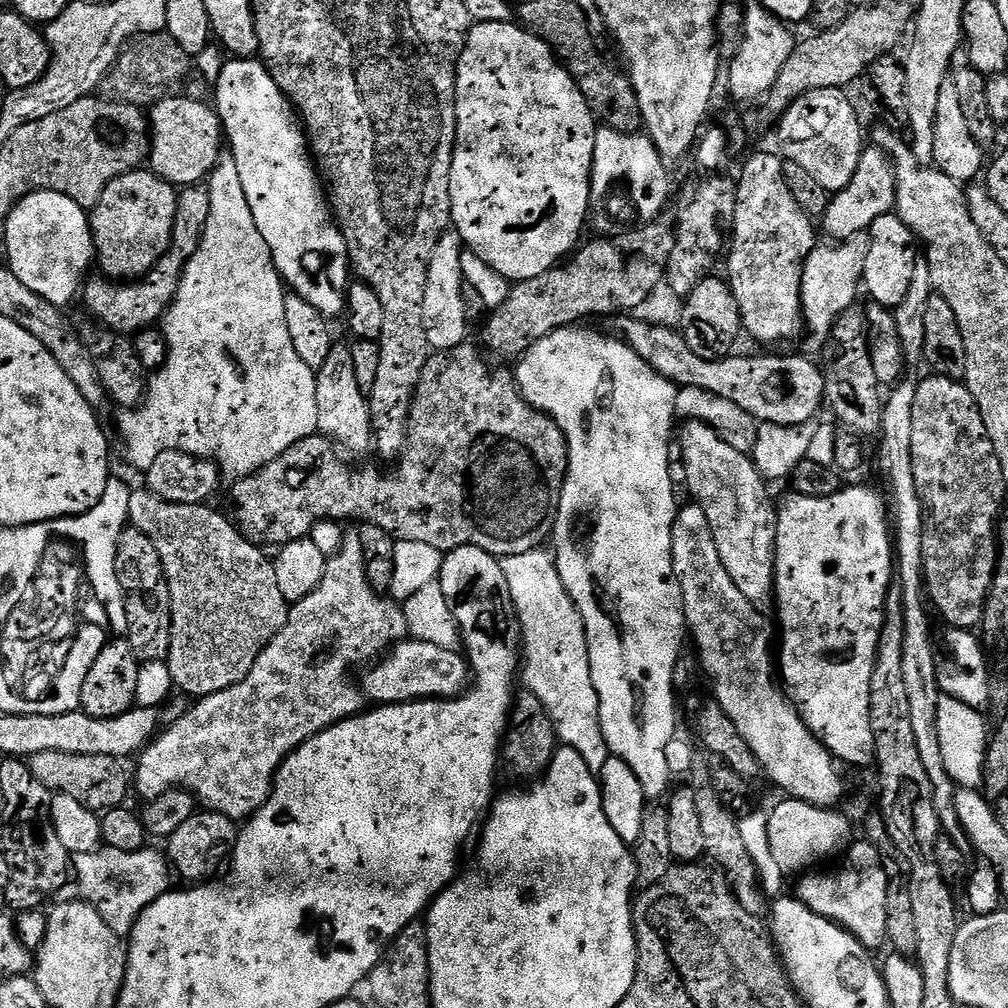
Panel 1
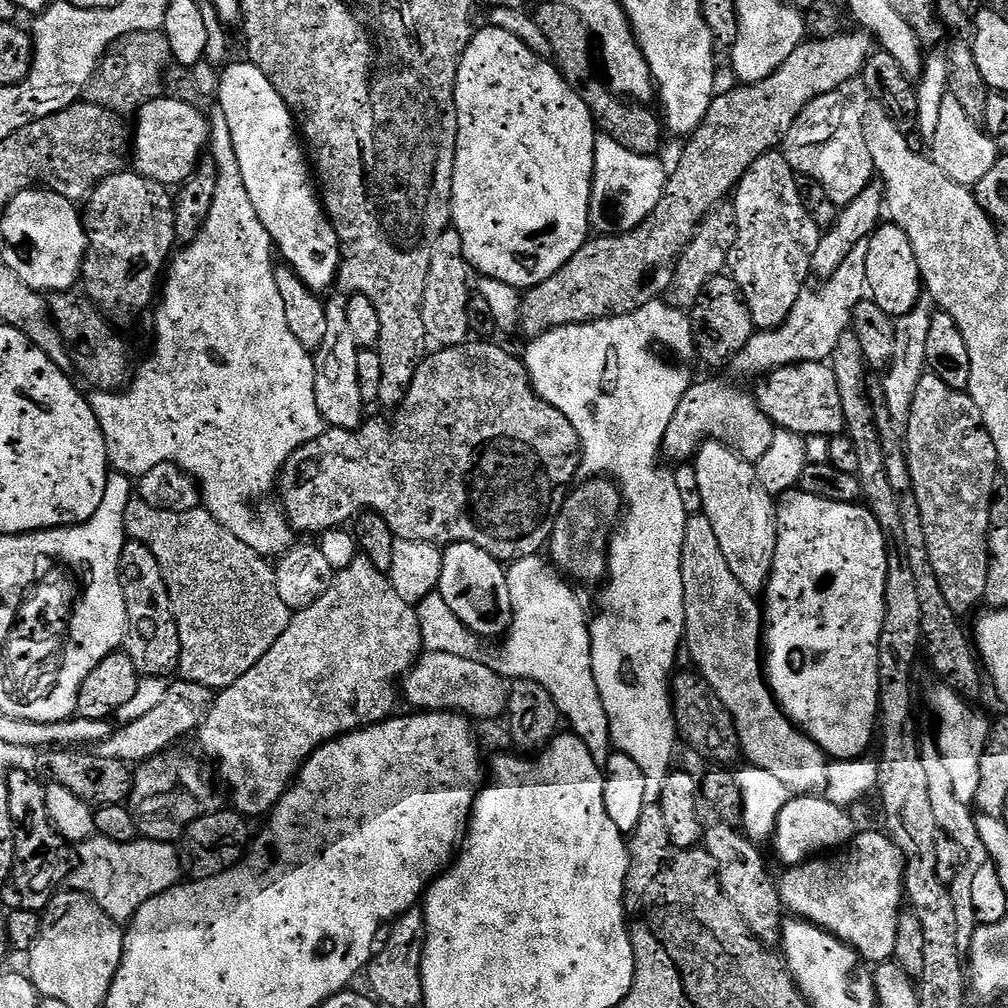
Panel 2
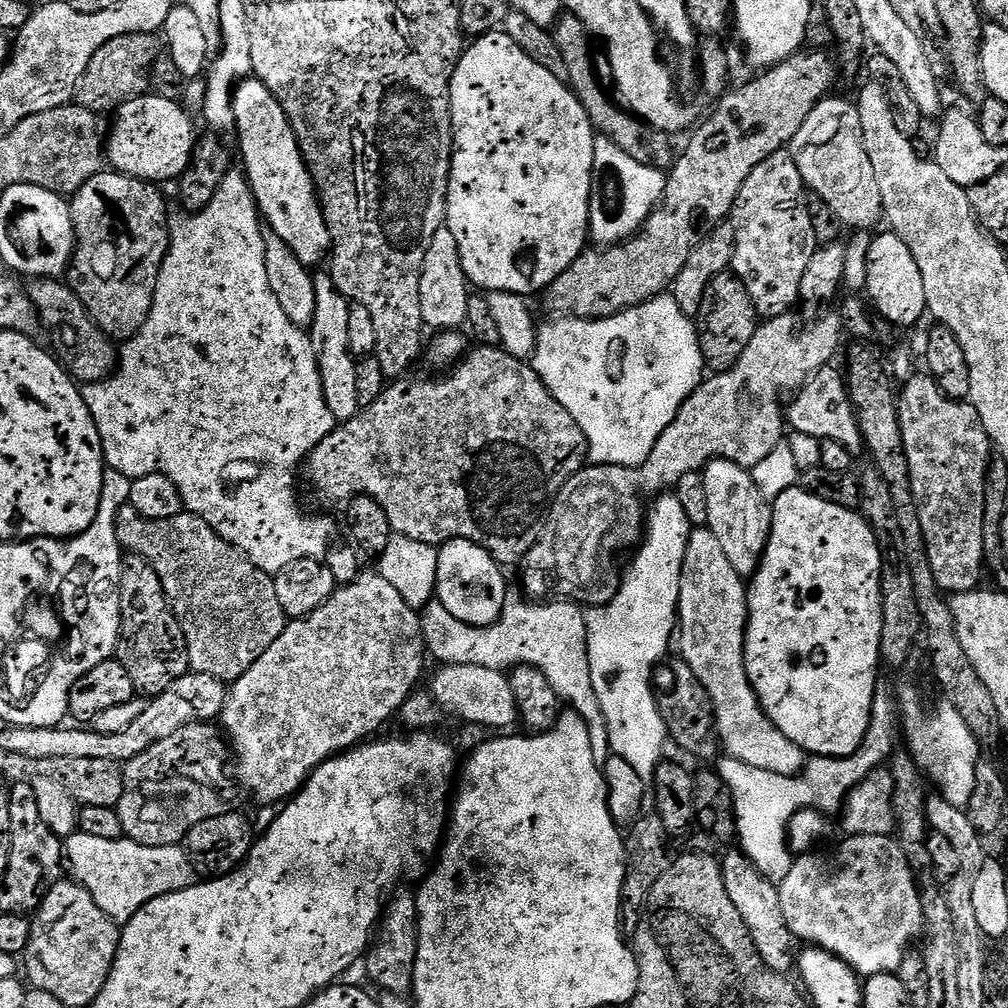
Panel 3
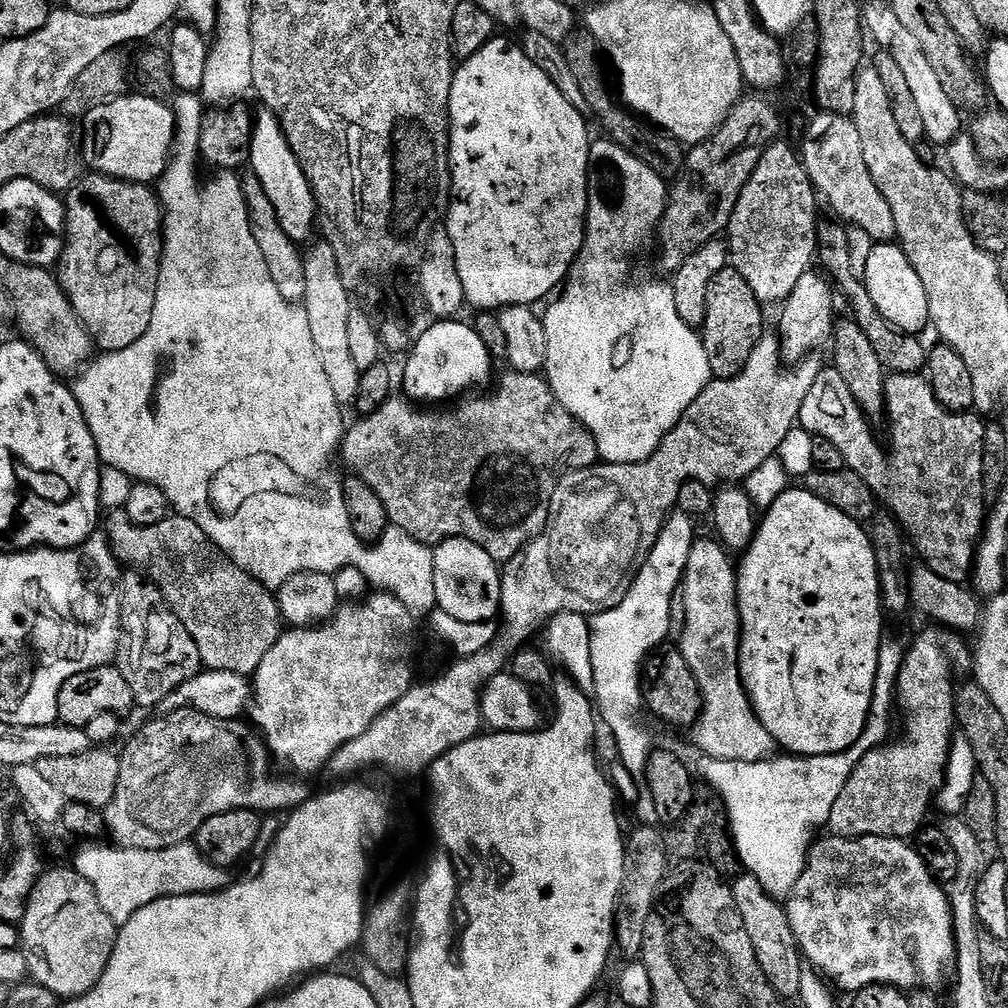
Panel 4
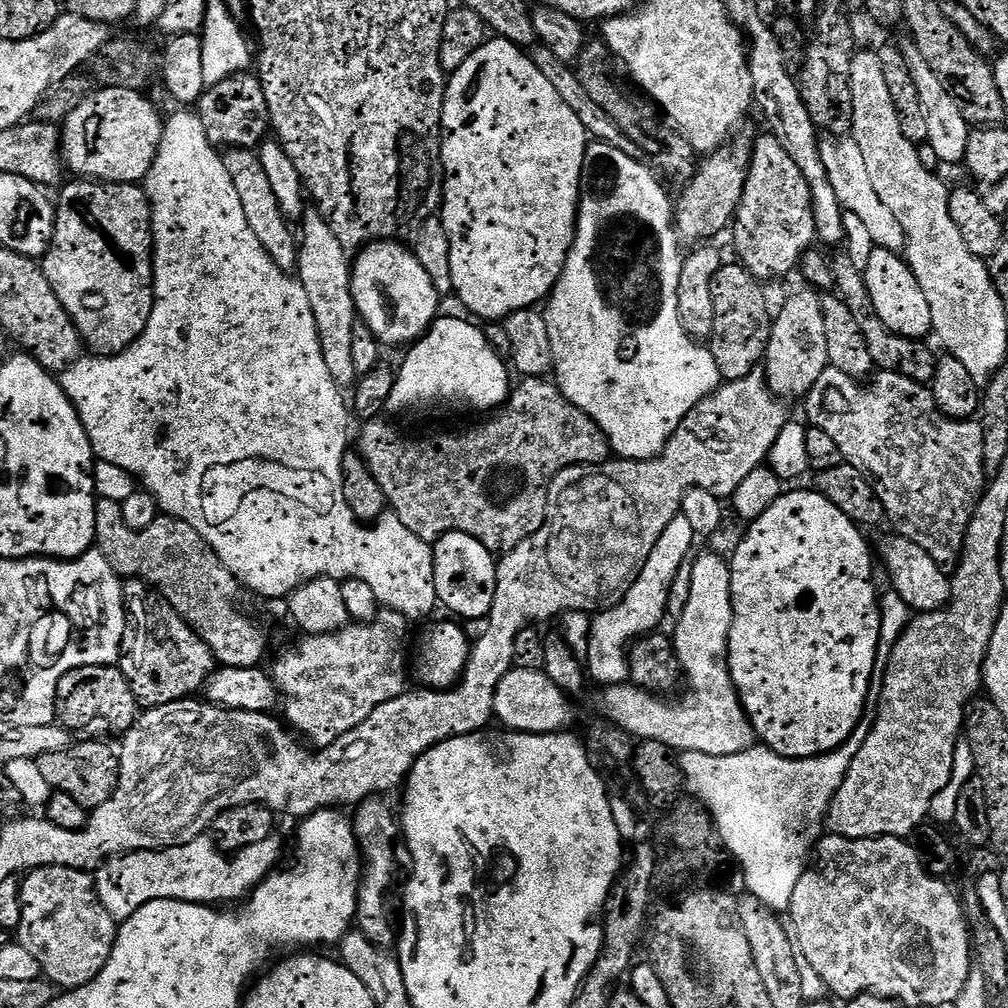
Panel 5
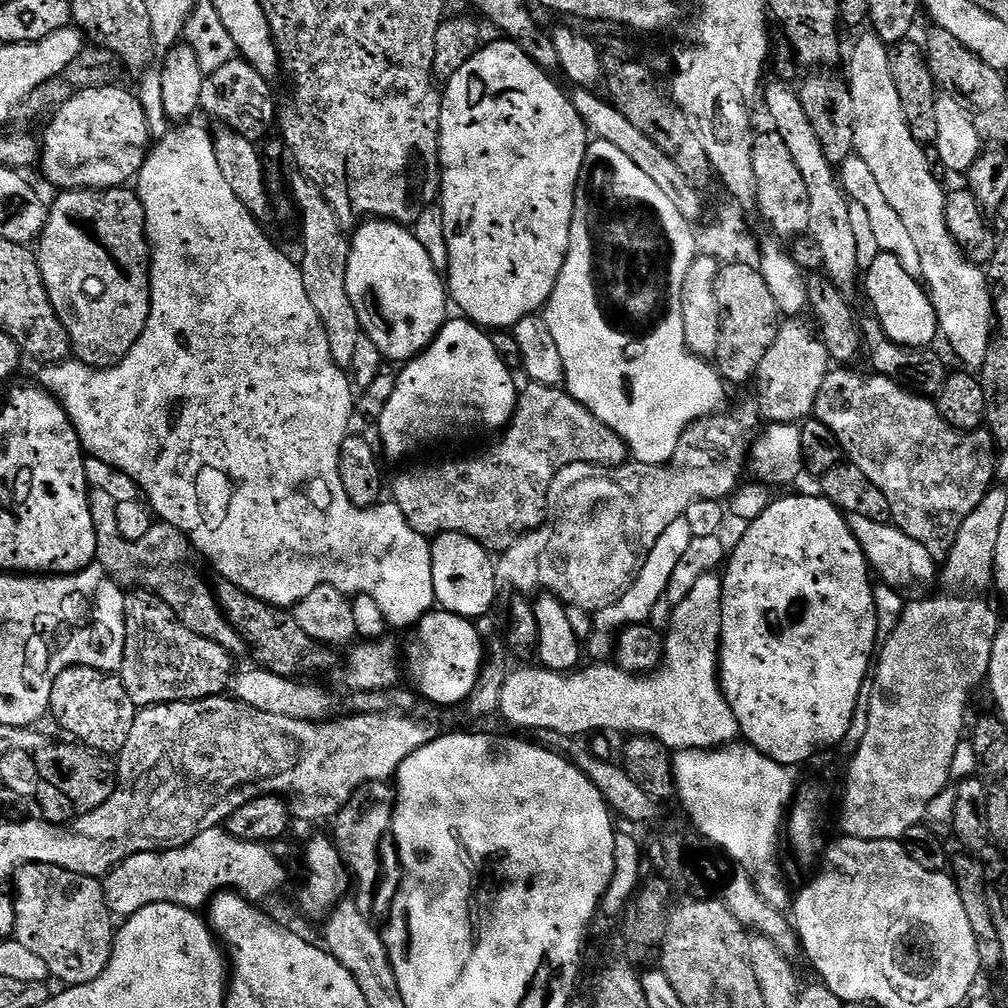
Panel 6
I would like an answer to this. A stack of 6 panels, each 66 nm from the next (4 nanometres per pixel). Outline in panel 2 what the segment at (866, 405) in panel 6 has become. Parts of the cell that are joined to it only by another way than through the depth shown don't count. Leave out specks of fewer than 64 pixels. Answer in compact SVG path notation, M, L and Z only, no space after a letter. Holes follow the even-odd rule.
M803 360L800 364L787 364L785 368L776 368L767 373L761 380L764 381L757 388L754 388L756 405L768 415L777 429L793 432L793 434L803 438L838 436L844 432L842 398L838 398L838 386L831 363L819 360ZM926 371L921 381L918 382L918 388L914 393L913 406L910 408L909 420L906 425L906 453L908 458L908 469L912 475L912 489L914 494L918 498L918 510L922 514L922 530L926 534L926 550L930 550L930 566L934 566L934 574L938 578L938 586L942 586L942 594L946 594L946 602L950 602L950 610L954 610L958 614L965 614L977 603L978 605L983 601L984 595L986 594L986 570L988 569L988 531L990 530L990 506L994 497L997 495L998 489L996 489L996 480L998 481L998 469L1000 463L998 462L998 450L994 450L994 442L990 438L990 434L986 430L986 426L982 422L982 413L978 411L978 406L974 406L974 398L970 398L967 391L959 392L954 390L950 386L946 386L946 382L942 382L942 378L938 378L933 372Z

